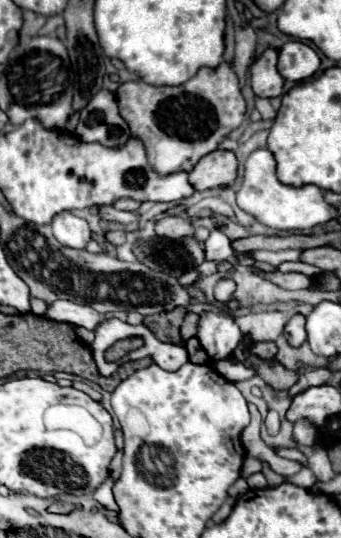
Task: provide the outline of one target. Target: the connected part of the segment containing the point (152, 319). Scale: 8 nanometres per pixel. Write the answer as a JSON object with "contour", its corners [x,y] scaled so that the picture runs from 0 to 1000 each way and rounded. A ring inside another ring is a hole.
{"contour":[[[522,576],[516,587],[504,580],[475,580],[475,584],[452,584],[452,587],[428,587],[422,591],[422,606],[440,610],[446,617],[457,617],[463,628],[475,628],[481,636],[510,636],[510,639],[540,639],[528,632],[528,602],[540,591],[545,576]]]}

